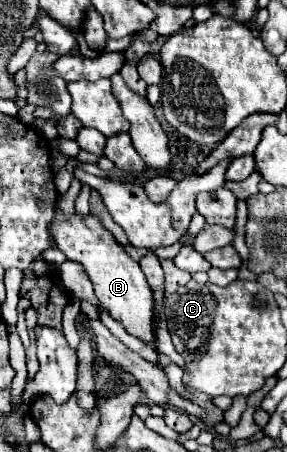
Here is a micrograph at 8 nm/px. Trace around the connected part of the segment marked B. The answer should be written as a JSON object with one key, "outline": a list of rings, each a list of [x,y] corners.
{"outline":[[[57,209],[51,225],[51,235],[55,239],[55,245],[65,253],[67,259],[83,265],[85,273],[93,283],[95,297],[101,309],[107,311],[113,319],[117,319],[129,335],[141,339],[143,343],[153,343],[153,291],[149,289],[139,263],[125,253],[125,249],[115,241],[115,237],[101,225],[101,221],[93,215],[81,217],[77,213],[73,217],[65,217]]]}

